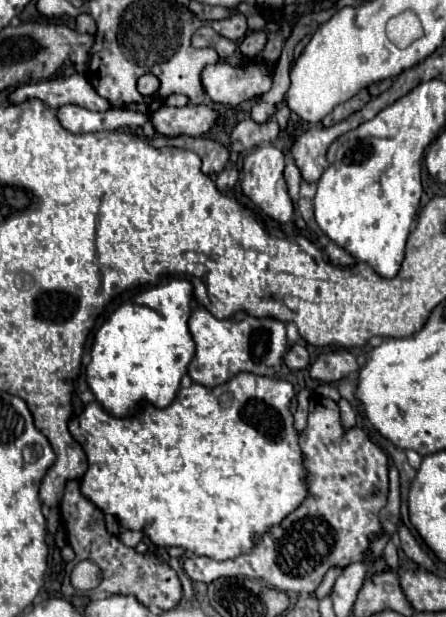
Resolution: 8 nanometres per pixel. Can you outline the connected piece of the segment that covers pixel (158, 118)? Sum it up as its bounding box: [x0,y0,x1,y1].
[150,105,216,137]

